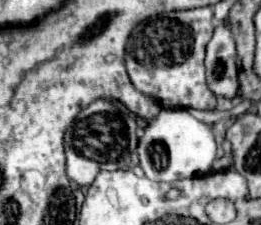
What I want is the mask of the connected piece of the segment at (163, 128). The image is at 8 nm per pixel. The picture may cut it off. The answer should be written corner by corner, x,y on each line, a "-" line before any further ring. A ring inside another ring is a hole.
163,110
153,122
147,124
139,140
137,156
145,176
155,182
175,182
207,174
215,160
213,130
193,118
187,110

